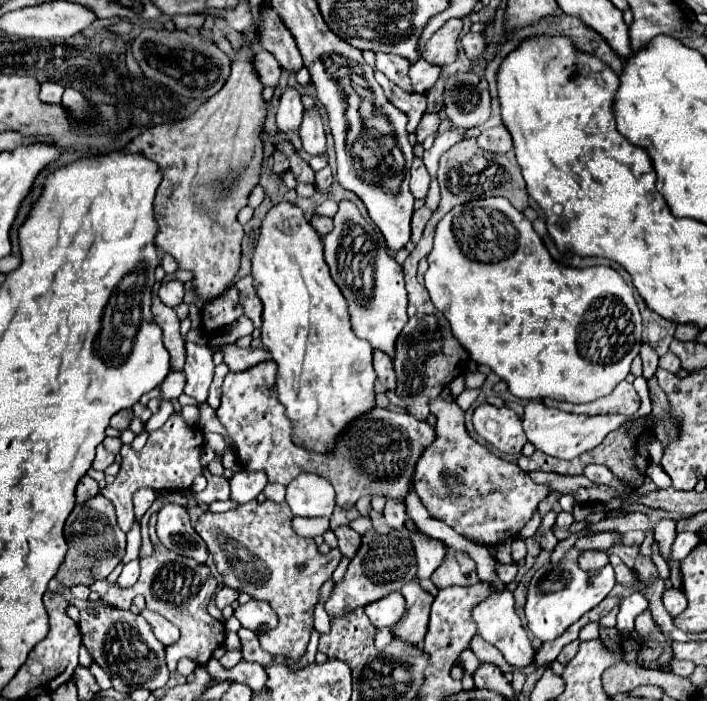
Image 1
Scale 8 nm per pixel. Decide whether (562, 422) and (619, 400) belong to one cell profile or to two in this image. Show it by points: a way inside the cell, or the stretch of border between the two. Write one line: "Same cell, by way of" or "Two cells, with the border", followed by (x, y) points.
Two cells, with the border (543, 400), (544, 405), (548, 407), (555, 407), (573, 414), (589, 416), (622, 414), (632, 416), (641, 407), (641, 397), (639, 397), (632, 384)

